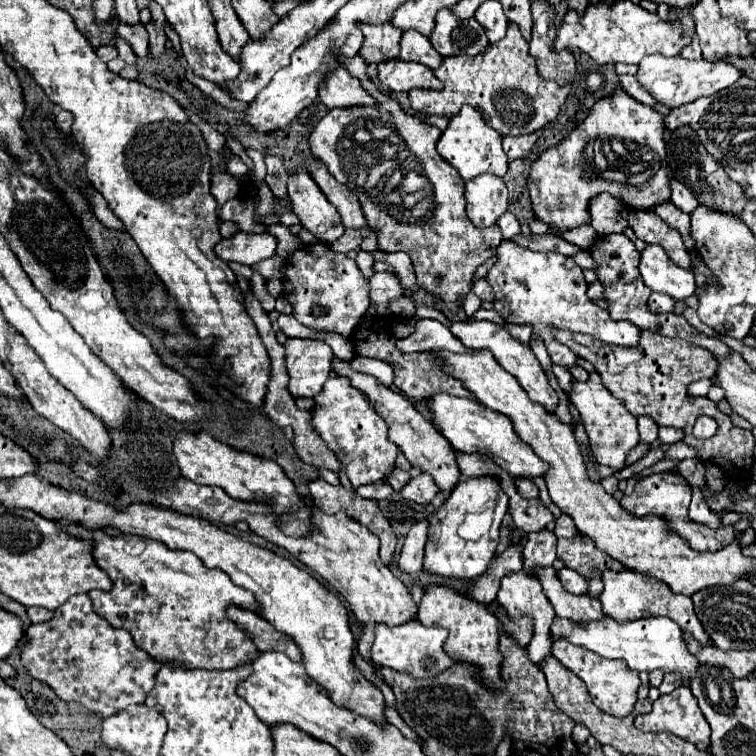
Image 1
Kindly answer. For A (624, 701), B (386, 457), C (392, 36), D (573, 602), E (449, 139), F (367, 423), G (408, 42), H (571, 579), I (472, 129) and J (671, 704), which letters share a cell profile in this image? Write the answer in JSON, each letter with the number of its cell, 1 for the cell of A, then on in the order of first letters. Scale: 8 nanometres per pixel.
{"A":1,"B":2,"C":3,"D":4,"E":5,"F":2,"G":6,"H":7,"I":5,"J":8}

